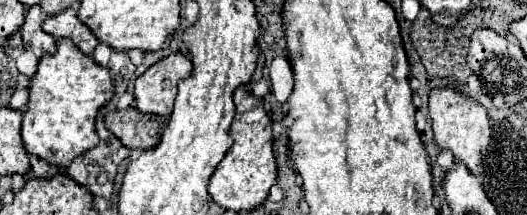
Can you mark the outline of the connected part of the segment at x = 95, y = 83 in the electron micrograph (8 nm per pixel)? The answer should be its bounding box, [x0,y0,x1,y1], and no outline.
[22,40,114,168]

